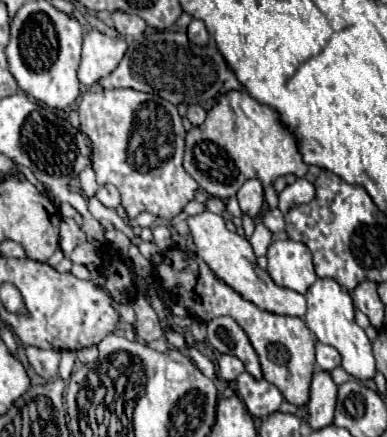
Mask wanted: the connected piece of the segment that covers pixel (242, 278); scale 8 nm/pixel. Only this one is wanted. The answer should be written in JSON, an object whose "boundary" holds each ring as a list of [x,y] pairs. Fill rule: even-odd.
{"boundary":[[[204,211],[200,215],[188,217],[188,227],[190,233],[194,237],[194,245],[196,245],[196,253],[198,257],[212,269],[212,273],[224,281],[226,285],[230,285],[236,293],[240,293],[246,301],[254,303],[256,307],[276,313],[276,315],[294,315],[294,317],[302,317],[306,313],[306,299],[304,295],[290,291],[290,289],[282,289],[278,287],[272,277],[260,269],[256,265],[256,255],[252,251],[252,245],[248,243],[246,237],[240,237],[238,233],[232,233],[226,229],[226,223],[220,215]]]}

